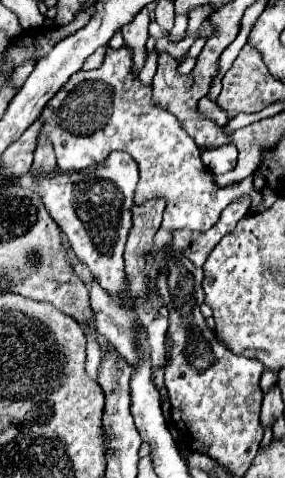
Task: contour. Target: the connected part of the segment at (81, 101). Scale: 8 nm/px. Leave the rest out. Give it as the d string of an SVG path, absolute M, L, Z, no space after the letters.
M108 48L100 68L76 72L42 108L38 116L42 120L38 146L52 144L58 168L66 172L94 166L114 150L128 152L140 168L134 202L144 204L152 198L166 200L160 228L170 234L178 230L208 230L228 204L244 196L250 198L248 214L262 214L264 194L254 188L252 176L234 186L214 186L212 172L200 160L200 148L180 128L178 120L170 112L154 106L150 98L150 88L130 76L130 52L126 48Z

